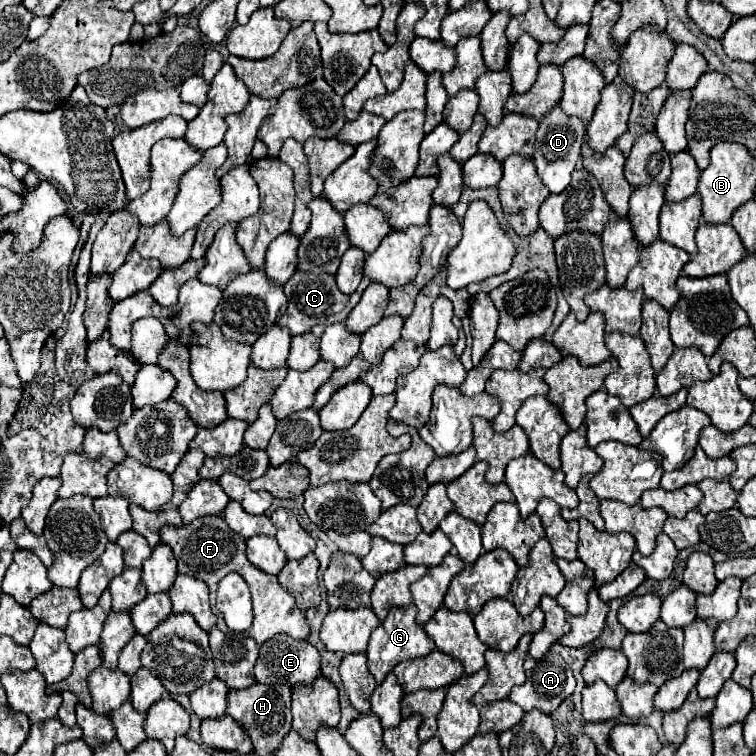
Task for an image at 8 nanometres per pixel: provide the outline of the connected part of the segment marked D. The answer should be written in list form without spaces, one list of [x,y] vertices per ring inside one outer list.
[[[555,105],[539,123],[535,137],[537,139],[535,139],[533,163],[537,167],[537,173],[551,193],[561,193],[569,185],[571,171],[575,169],[577,159],[581,157],[581,147],[585,141],[585,123],[579,117],[565,115],[565,111],[559,105]]]

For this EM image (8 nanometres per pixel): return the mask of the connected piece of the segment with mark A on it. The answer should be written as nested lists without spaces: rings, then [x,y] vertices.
[[[549,653],[541,659],[525,659],[527,681],[513,687],[509,699],[523,707],[523,711],[539,709],[545,713],[555,711],[575,689],[575,677],[561,655]]]

